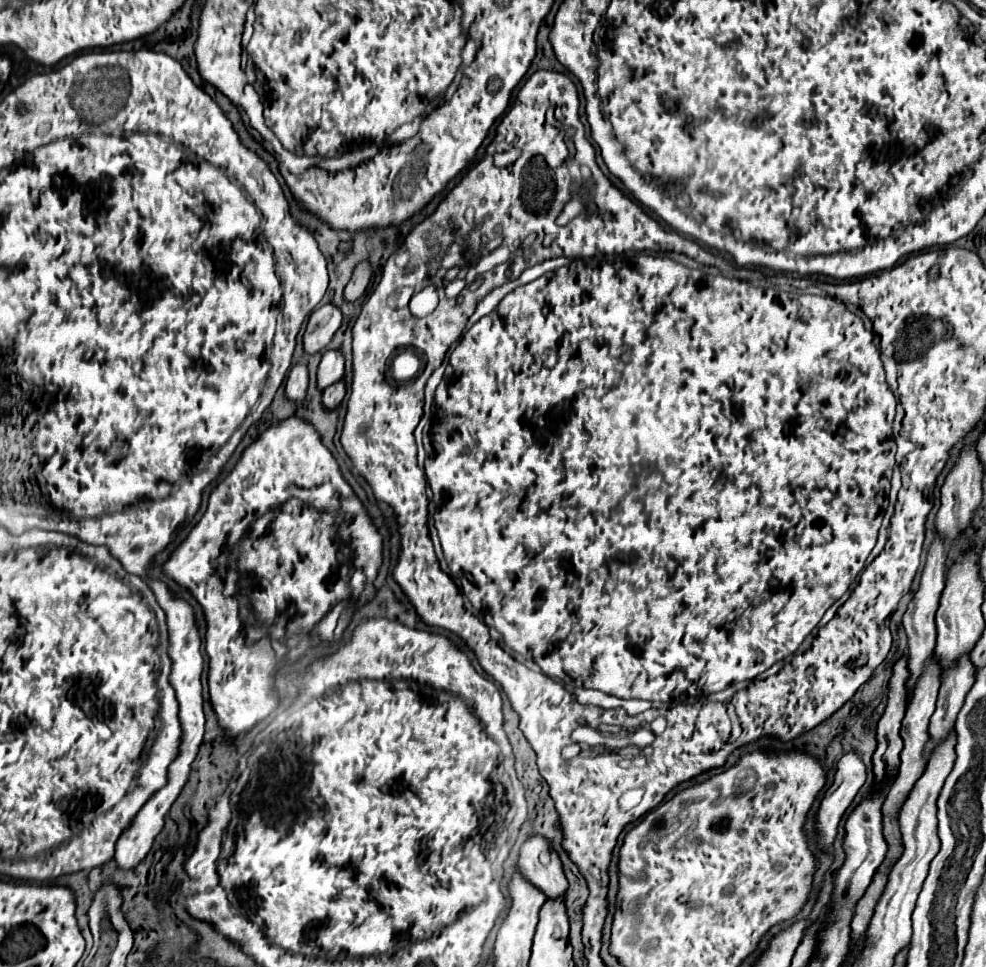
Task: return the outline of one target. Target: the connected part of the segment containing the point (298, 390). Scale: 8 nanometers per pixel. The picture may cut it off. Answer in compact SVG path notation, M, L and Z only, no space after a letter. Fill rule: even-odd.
M299 363L291 369L287 383L285 383L285 395L291 401L303 401L305 399L305 391L307 391L307 383L309 383L309 373L307 373L307 365Z

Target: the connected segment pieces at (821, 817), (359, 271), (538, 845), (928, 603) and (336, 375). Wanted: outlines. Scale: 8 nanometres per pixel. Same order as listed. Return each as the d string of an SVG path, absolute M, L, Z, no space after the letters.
M851 751L841 757L837 763L837 773L833 785L825 791L821 807L817 811L817 837L815 845L819 849L831 847L835 835L837 835L837 825L847 811L847 807L853 803L855 795L863 787L867 779L867 767L863 759L859 757L857 751Z
M363 261L361 265L355 267L353 277L351 277L351 281L347 283L347 287L343 291L343 299L345 301L357 301L365 293L367 285L369 285L369 279L371 279L371 267L369 267L369 263Z
M531 837L519 855L521 877L541 889L547 899L559 899L567 891L567 879L557 853L541 837Z
M939 535L935 537L929 553L927 553L927 563L921 575L921 587L915 593L913 601L909 603L909 609L903 617L903 627L909 639L909 655L907 655L907 669L909 669L909 679L907 679L907 703L911 701L913 689L917 679L923 673L923 665L925 661L931 657L933 653L933 645L935 645L935 613L937 613L937 605L941 599L941 589L945 589L945 559L947 559L947 551L943 549L943 541L939 539Z
M325 351L317 369L317 387L325 387L343 379L343 355L339 351Z

